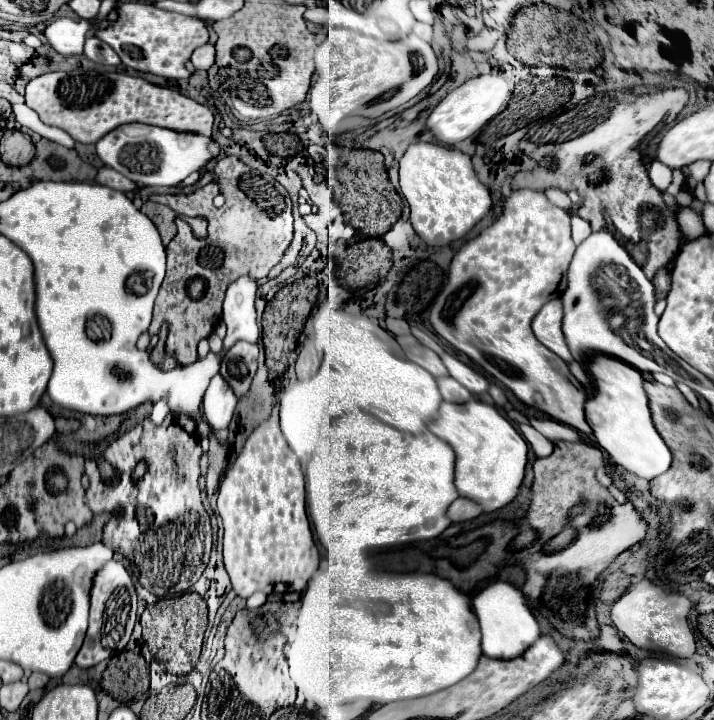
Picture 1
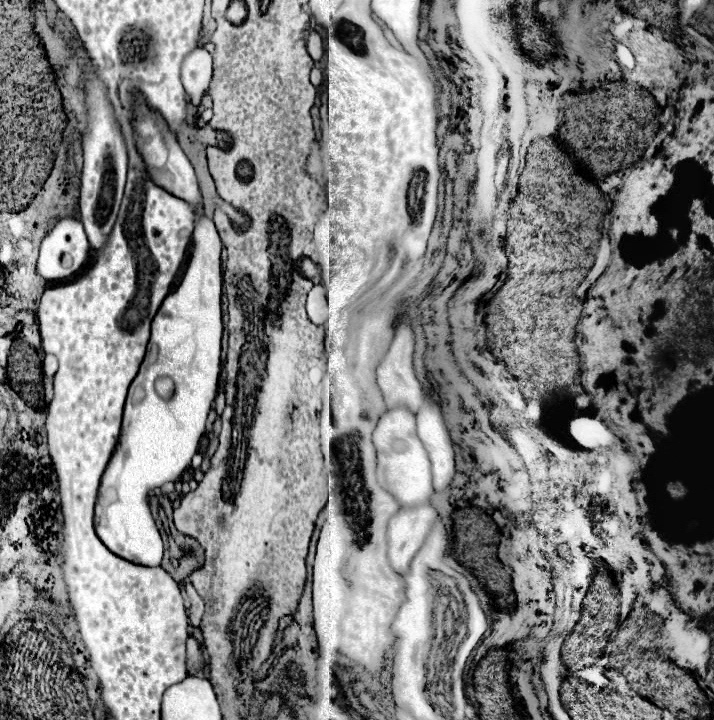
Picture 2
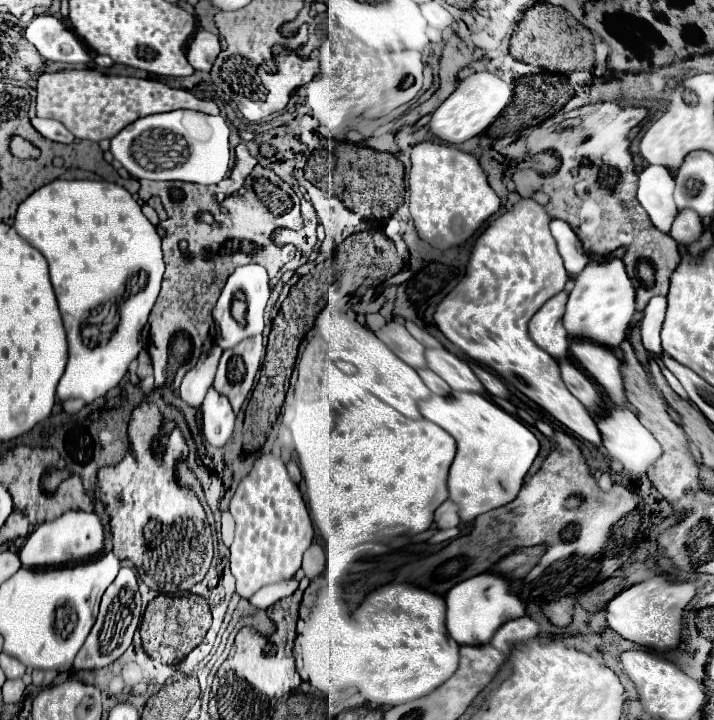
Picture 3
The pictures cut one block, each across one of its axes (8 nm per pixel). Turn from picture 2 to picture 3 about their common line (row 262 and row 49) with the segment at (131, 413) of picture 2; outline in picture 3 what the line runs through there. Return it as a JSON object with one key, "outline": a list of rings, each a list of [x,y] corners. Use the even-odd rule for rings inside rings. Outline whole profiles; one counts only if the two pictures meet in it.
{"outline":[[[202,28],[192,36],[186,50],[186,58],[194,66],[194,70],[204,70],[204,72],[210,72],[218,54],[220,54],[218,36]]]}

